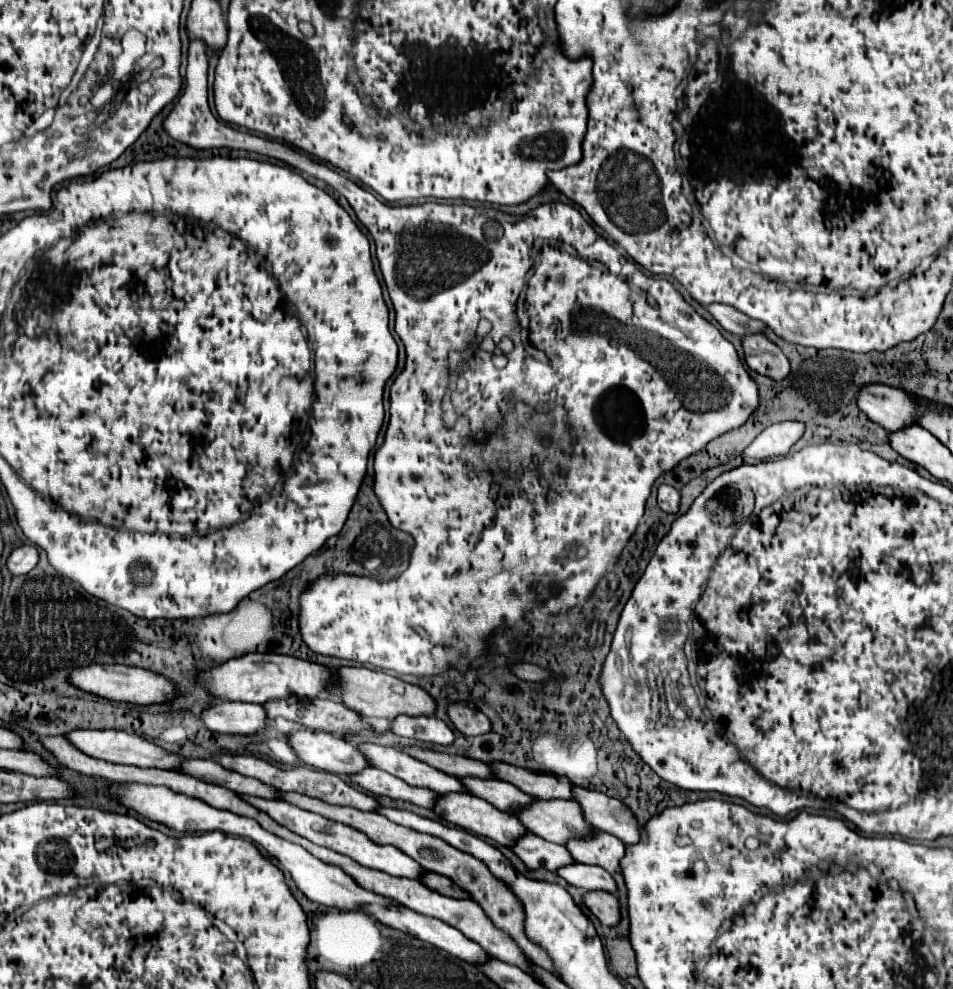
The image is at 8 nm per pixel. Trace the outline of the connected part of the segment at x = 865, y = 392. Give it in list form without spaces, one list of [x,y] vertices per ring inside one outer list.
[[[865,384],[857,390],[855,398],[859,410],[867,414],[871,422],[883,426],[887,432],[913,424],[915,416],[921,412],[911,394],[887,384]]]

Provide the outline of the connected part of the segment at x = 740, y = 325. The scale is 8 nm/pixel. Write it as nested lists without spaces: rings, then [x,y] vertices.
[[[709,304],[707,310],[731,334],[745,336],[745,334],[753,334],[753,332],[761,332],[763,330],[763,322],[749,318],[747,314],[735,310],[733,306],[727,306],[727,304]]]

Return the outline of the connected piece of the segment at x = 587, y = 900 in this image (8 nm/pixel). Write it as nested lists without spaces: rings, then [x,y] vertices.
[[[591,890],[585,892],[583,904],[591,910],[593,916],[599,918],[601,924],[605,926],[615,926],[619,920],[619,902],[613,894],[603,892],[603,890]]]

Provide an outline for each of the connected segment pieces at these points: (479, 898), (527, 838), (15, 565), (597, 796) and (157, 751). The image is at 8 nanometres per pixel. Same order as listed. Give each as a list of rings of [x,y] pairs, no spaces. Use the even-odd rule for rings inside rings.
[[[281,792],[279,798],[283,798],[285,802],[321,814],[333,822],[341,822],[341,824],[349,824],[355,826],[357,830],[361,830],[363,834],[367,834],[373,842],[377,842],[379,846],[395,846],[397,850],[401,850],[403,854],[407,854],[409,858],[413,858],[415,862],[419,862],[425,870],[429,872],[437,872],[443,874],[447,878],[451,878],[461,890],[465,890],[469,894],[469,898],[473,902],[477,902],[485,916],[509,938],[513,938],[517,942],[517,946],[529,954],[533,958],[533,962],[537,962],[537,966],[545,966],[549,970],[549,958],[545,958],[545,954],[541,954],[541,950],[537,950],[537,946],[533,946],[533,942],[529,942],[523,934],[521,934],[521,904],[517,902],[517,898],[513,898],[513,892],[507,886],[501,886],[501,882],[497,882],[493,878],[493,874],[489,874],[489,870],[485,870],[483,862],[477,862],[473,856],[469,854],[461,854],[459,850],[455,850],[453,846],[449,846],[447,842],[443,842],[441,838],[433,838],[429,834],[421,834],[415,830],[407,830],[405,826],[399,826],[391,820],[387,820],[385,816],[379,816],[375,812],[361,812],[355,808],[347,808],[347,806],[331,806],[321,802],[319,798],[309,798],[305,794],[297,794],[297,792]]]
[[[525,832],[521,838],[517,838],[517,842],[511,846],[511,852],[515,856],[519,856],[529,870],[545,868],[545,870],[555,872],[557,866],[565,866],[567,862],[575,862],[569,856],[569,852],[565,850],[565,846],[537,838],[531,832]]]
[[[25,544],[11,552],[11,556],[7,558],[7,568],[11,574],[27,574],[37,566],[37,560],[39,560],[37,548],[31,544]]]
[[[573,786],[571,800],[581,806],[583,818],[597,830],[609,832],[625,844],[639,842],[639,824],[633,812],[629,812],[623,802],[617,802],[617,798],[609,798],[607,794],[581,786]]]
[[[89,728],[71,730],[71,732],[65,734],[65,740],[71,746],[75,746],[77,750],[85,752],[87,756],[93,756],[93,758],[99,758],[99,760],[105,760],[105,762],[115,762],[115,764],[133,764],[133,766],[139,766],[139,768],[177,770],[181,760],[183,760],[181,756],[169,754],[163,748],[147,742],[145,738],[135,736],[135,734],[127,734],[123,730],[89,730]]]

